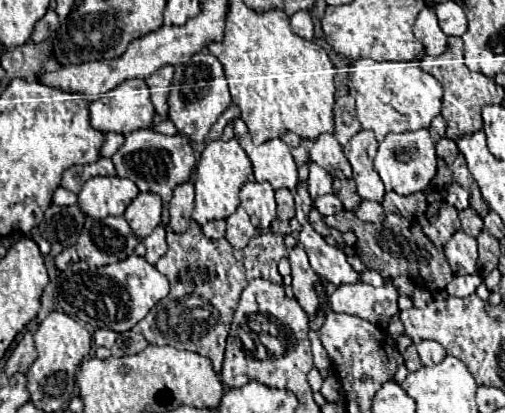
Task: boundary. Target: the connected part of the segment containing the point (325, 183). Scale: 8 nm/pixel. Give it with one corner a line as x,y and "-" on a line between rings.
309,163
309,179
307,179
307,189
309,189
309,195
311,199
315,201
319,195
327,195
327,193
333,193
333,179
331,175
319,167
317,163

